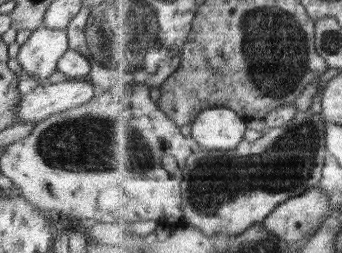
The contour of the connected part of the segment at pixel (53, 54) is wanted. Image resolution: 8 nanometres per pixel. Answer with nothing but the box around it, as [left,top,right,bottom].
[17,26,68,84]

